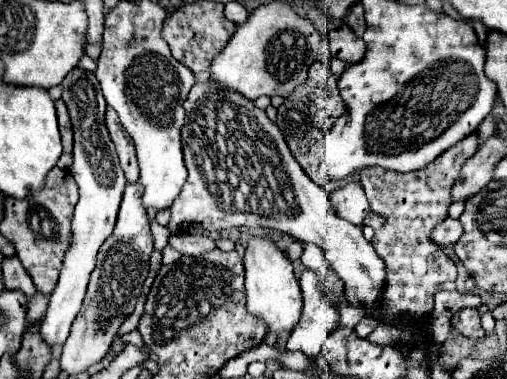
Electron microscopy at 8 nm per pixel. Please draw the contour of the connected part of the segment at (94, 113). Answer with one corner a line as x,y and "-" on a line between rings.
75,66
63,80
63,96
61,100
65,102
71,124
73,124
73,136
75,136
75,148
73,148
73,166
71,166
71,176
75,178
79,186
79,202
75,206
75,218
73,218
73,240
71,248
67,250
63,258
63,268
59,274
57,288
49,296
49,306
47,314
41,322
41,338
49,344
53,350
53,358
61,356
61,348
69,336
71,324
75,316
79,314
89,274
95,268
95,258
97,250
103,244
103,240
113,232
115,226
115,216
119,210
119,200
123,196
125,188
125,176
119,166
117,150
115,144
109,138
109,132
105,128
105,98
101,94
99,80
95,78
93,72
87,72
79,66

